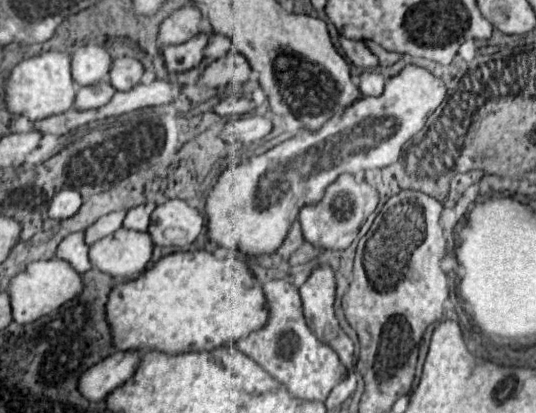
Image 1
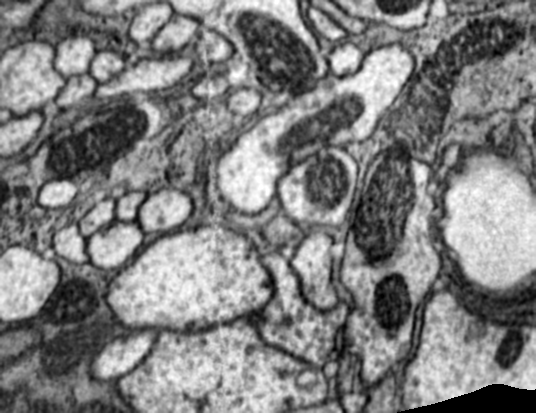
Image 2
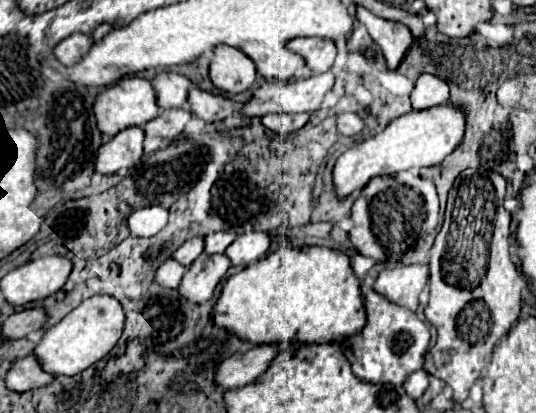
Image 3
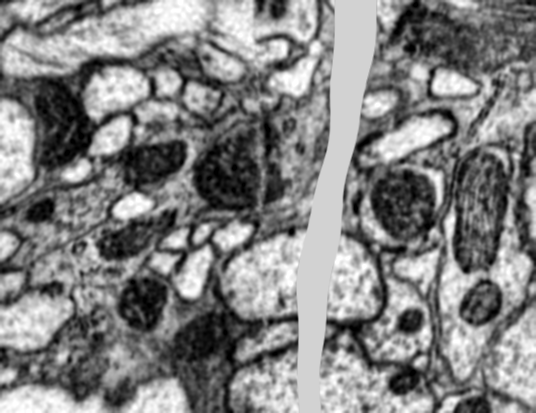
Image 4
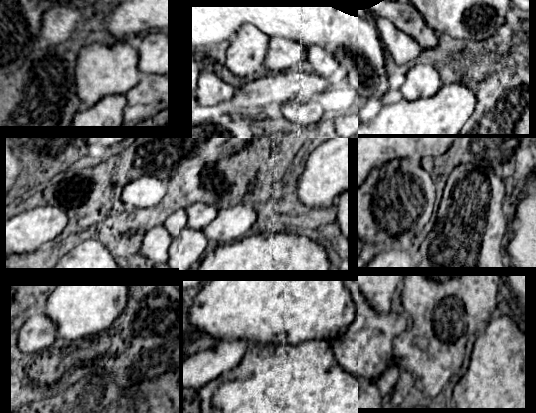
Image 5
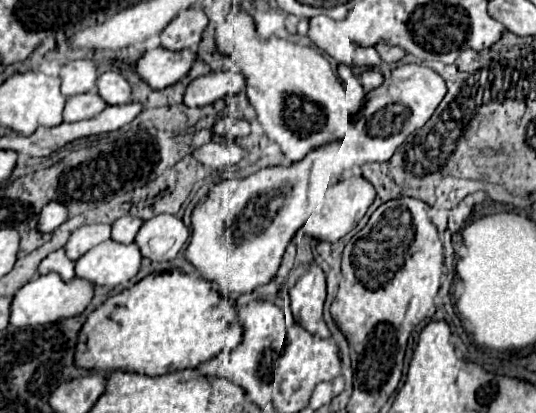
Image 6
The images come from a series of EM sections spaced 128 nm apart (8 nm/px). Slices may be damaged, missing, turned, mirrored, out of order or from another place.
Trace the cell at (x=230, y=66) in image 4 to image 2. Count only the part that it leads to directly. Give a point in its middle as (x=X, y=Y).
(x=147, y=23)

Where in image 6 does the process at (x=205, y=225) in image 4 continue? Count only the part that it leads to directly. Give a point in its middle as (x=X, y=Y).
(x=124, y=231)

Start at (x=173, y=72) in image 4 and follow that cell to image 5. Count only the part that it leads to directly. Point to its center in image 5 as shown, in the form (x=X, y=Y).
(x=156, y=52)

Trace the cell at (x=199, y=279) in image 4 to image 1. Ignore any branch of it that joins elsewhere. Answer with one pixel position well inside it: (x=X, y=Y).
(x=126, y=253)

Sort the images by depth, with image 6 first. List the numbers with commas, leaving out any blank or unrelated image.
6, 1, 2, 5, 3, 4

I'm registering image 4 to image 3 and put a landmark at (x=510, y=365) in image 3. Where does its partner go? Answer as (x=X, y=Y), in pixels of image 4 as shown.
(x=508, y=350)

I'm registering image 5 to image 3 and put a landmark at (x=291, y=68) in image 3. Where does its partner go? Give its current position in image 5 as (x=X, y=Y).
(x=312, y=61)

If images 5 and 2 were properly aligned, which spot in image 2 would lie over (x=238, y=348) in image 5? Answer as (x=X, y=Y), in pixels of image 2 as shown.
(x=175, y=328)

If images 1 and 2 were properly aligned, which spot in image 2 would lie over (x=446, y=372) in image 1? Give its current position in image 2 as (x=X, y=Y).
(x=437, y=341)

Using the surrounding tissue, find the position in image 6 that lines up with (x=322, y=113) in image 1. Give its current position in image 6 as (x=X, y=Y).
(x=319, y=133)

